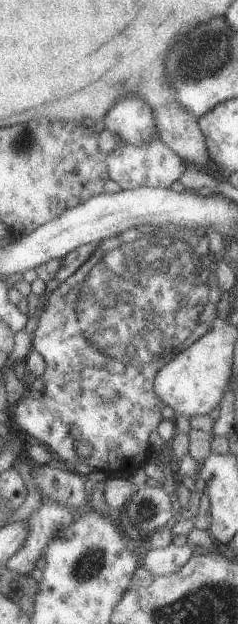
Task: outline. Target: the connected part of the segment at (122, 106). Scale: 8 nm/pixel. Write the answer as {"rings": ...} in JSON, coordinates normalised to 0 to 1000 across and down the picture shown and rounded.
{"rings":[[[576,154],[496,157],[429,196],[437,207],[500,228],[563,234],[618,228],[660,213],[634,173]]]}

